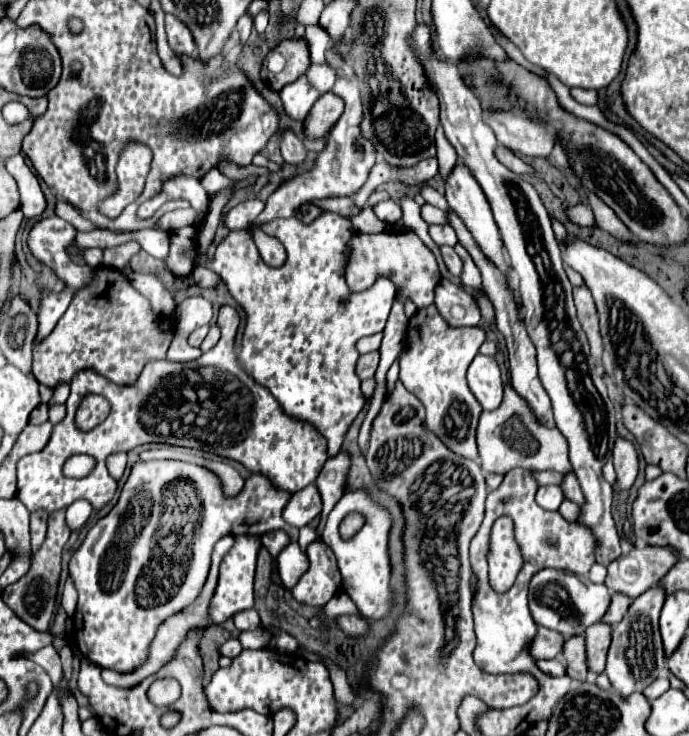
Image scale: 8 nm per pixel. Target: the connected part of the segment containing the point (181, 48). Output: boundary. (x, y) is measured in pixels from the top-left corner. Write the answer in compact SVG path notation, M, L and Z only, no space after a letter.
M166 14L166 34L168 34L168 44L176 54L182 56L196 56L196 44L192 40L190 30L172 14Z

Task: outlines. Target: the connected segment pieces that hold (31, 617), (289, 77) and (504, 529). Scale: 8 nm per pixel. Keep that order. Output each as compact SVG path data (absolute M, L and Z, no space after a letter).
M56 510L56 514L52 514L52 518L48 518L48 536L46 536L44 544L32 554L30 570L18 582L14 582L2 590L2 600L14 610L14 614L40 632L48 630L50 618L56 610L60 570L62 570L62 566L60 566L62 564L62 550L70 538L70 534L72 534L72 530L66 524L66 510Z
M282 40L274 50L286 58L286 66L278 74L264 72L264 80L270 90L280 92L286 84L292 84L296 78L306 74L310 66L310 52L306 40Z
M500 518L494 524L494 552L490 556L490 586L496 592L512 588L522 568L522 556L512 532L512 520Z

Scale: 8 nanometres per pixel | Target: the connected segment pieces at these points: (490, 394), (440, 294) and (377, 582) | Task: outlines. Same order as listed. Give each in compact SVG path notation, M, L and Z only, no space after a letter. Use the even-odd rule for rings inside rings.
M478 354L468 368L468 386L484 410L494 410L502 402L500 368L492 356Z
M442 278L436 286L434 306L452 326L478 326L480 324L480 308L474 298L464 292L458 284Z
M364 488L347 492L335 505L327 518L322 541L326 542L338 560L342 574L342 590L348 592L356 608L366 618L382 618L392 606L392 590L390 590L390 560L388 560L388 532L392 526L390 514L374 504L372 497ZM348 514L362 514L364 526L350 538L342 538L339 526Z

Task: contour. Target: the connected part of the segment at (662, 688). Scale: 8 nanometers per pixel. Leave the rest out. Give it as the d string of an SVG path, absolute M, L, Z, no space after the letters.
M662 674L656 682L652 682L646 690L644 690L644 696L652 702L652 700L656 700L658 696L662 696L666 690L670 688L670 682L668 682L668 676L666 674Z

